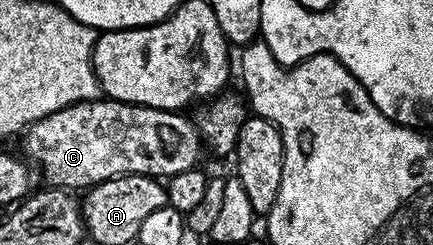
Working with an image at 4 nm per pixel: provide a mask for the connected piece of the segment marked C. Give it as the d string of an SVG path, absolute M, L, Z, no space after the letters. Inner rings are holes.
M110 98L82 100L36 120L30 128L26 129L21 136L24 152L22 155L36 169L39 167L43 171L43 176L47 179L46 183L53 188L86 190L93 184L112 180L114 176L170 178L200 163L199 130L195 126L194 119L187 117L186 120L183 115L184 113L179 110L126 104Z

